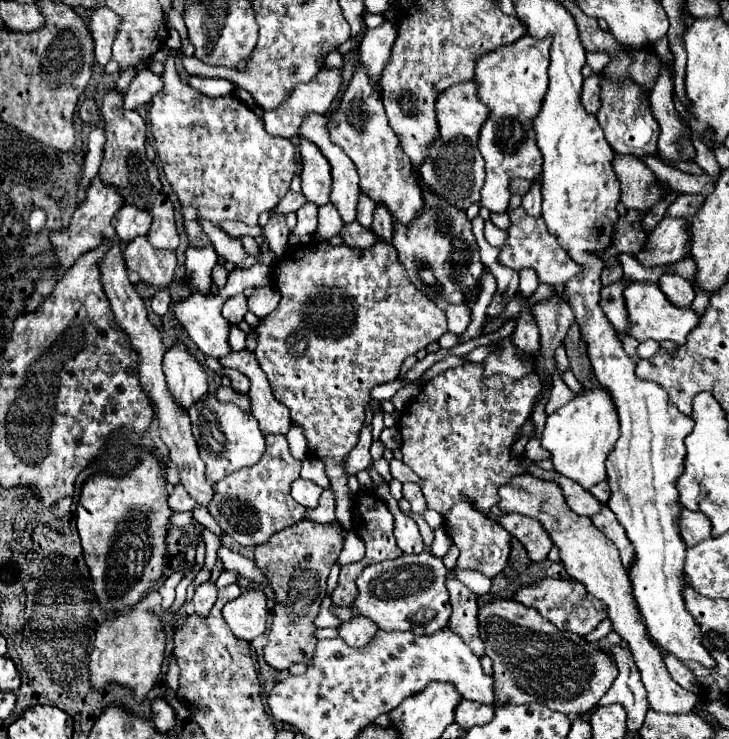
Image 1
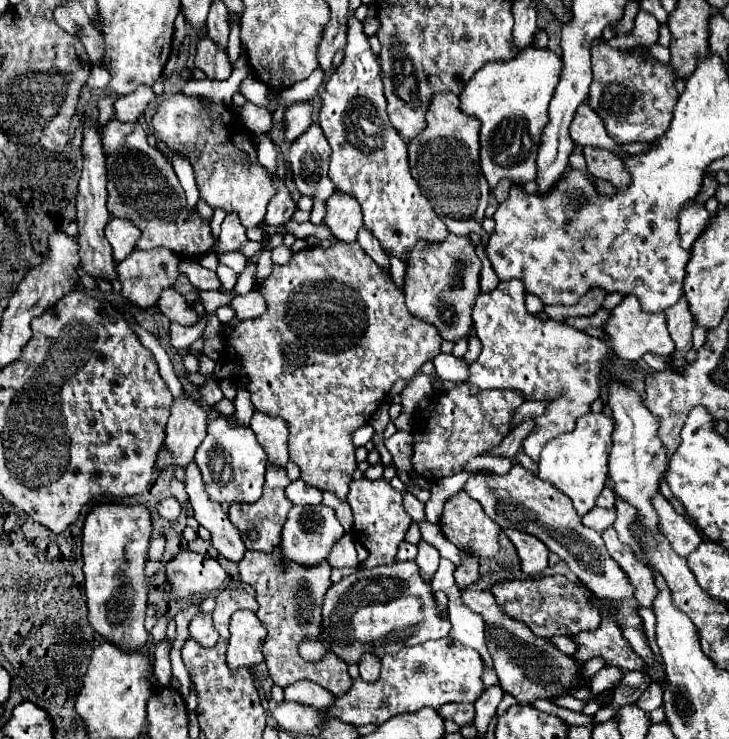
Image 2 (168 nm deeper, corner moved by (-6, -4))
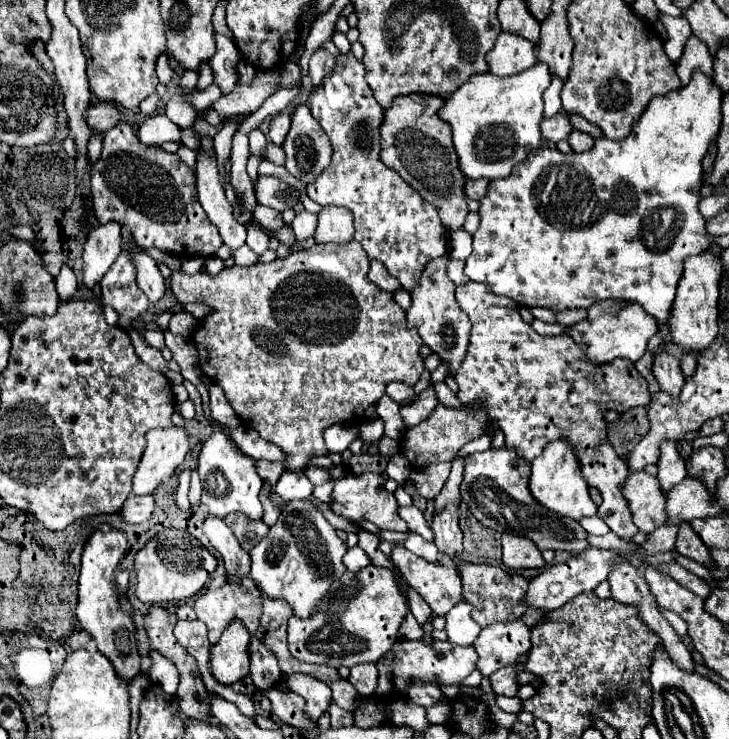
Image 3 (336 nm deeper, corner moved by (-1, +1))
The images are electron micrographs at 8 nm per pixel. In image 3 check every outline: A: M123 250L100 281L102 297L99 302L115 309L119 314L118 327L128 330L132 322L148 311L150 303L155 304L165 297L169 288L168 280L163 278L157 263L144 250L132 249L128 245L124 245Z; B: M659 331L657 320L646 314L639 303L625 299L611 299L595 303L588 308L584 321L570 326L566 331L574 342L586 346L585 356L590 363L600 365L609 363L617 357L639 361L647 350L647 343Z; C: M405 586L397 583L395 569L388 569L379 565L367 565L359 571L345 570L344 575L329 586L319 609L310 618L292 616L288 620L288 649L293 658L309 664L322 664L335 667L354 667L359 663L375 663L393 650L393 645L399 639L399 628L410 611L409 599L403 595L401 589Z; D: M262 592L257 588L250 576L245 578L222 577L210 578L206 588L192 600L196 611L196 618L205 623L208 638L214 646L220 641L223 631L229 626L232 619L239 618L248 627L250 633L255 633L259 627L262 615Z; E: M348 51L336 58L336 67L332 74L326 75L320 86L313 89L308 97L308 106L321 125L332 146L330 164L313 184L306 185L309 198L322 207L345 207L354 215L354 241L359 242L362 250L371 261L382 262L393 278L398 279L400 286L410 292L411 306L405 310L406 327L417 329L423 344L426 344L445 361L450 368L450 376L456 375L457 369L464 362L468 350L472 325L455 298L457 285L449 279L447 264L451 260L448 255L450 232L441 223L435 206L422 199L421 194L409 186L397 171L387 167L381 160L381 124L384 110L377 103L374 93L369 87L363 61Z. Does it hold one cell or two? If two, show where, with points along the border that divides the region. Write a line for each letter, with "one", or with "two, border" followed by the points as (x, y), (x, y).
A: two, border (124, 251), (126, 250), (130, 254), (136, 267), (135, 274), (138, 288), (150, 302)
B: one
C: one
D: one
E: two, border (447, 254), (433, 258), (421, 271), (418, 282), (409, 291)

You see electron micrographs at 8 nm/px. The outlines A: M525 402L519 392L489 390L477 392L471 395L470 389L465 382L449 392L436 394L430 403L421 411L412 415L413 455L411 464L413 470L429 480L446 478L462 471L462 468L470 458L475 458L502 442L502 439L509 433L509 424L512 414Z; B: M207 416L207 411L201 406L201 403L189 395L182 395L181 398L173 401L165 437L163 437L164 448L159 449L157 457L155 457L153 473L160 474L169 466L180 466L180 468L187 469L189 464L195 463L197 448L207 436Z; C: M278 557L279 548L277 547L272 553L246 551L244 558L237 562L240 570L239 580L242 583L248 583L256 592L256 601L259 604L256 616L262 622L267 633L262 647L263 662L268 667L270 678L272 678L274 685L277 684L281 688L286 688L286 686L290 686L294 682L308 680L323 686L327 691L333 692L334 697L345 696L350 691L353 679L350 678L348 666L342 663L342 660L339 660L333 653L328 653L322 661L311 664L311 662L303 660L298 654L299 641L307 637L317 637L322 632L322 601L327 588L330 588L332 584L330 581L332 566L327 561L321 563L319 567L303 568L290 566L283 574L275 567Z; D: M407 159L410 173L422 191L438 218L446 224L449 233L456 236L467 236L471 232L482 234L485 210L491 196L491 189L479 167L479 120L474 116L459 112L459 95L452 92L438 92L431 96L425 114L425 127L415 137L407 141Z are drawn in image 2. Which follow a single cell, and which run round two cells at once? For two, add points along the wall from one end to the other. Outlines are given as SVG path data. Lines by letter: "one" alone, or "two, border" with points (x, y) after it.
A: one
B: one
C: one
D: one

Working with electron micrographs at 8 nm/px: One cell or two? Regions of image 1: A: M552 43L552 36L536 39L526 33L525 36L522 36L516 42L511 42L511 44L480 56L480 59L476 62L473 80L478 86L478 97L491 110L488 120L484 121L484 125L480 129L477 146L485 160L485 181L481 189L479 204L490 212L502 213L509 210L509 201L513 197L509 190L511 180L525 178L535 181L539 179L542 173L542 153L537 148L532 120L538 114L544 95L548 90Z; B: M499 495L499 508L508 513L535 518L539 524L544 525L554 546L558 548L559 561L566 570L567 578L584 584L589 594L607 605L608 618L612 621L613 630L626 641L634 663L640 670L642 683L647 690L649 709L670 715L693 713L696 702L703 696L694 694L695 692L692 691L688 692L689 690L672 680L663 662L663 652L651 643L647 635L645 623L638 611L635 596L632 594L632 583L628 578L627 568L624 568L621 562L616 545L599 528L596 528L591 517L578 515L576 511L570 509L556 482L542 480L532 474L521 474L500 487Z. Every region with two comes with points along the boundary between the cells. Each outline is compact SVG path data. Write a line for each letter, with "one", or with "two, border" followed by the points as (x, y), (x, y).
A: one
B: one

